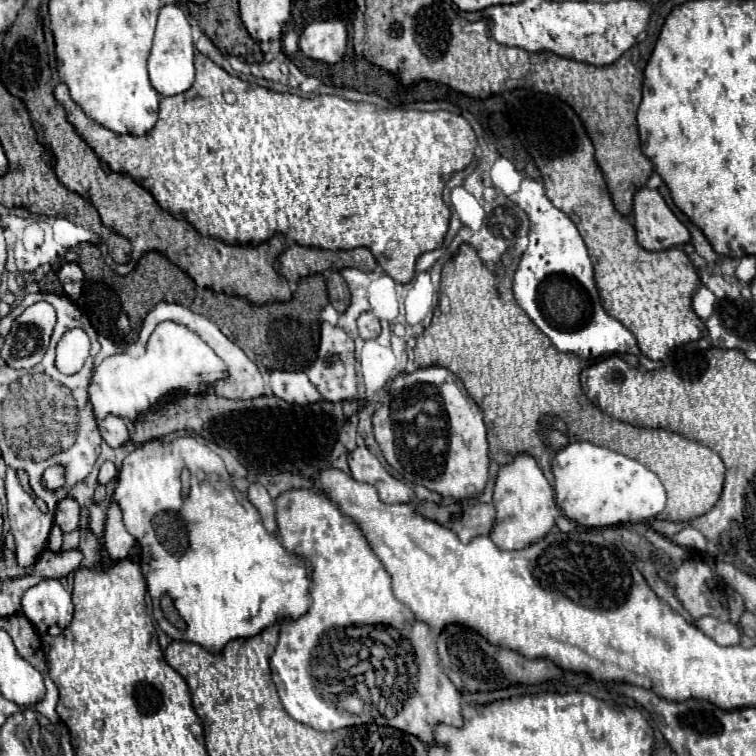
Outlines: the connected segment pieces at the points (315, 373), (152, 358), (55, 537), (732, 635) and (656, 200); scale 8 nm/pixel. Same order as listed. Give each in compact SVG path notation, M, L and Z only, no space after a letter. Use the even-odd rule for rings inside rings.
M329 323L321 325L321 345L315 363L307 369L309 381L317 387L317 391L327 401L353 401L357 397L357 373L355 373L355 357L353 357L353 341L341 327L333 327Z
M163 321L149 337L143 357L133 359L124 351L107 357L99 367L95 367L89 385L89 397L97 419L117 415L137 423L141 415L167 403L175 389L187 389L193 395L201 395L207 393L213 383L227 377L229 373L223 359L217 357L215 351L195 331L173 321Z
M53 525L51 535L49 535L49 549L53 549L55 553L59 553L61 545L63 545L63 531L57 525Z
M703 617L703 619L697 621L697 627L721 647L739 645L741 633L739 633L739 629L733 623L723 623L717 617Z
M641 189L635 193L633 205L635 229L639 245L647 251L663 251L689 243L687 227L673 215L659 191Z

